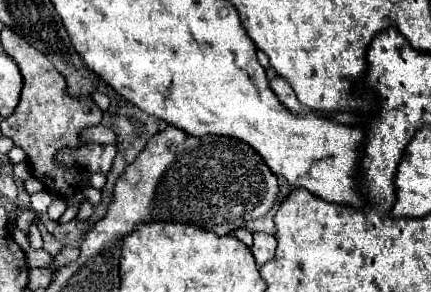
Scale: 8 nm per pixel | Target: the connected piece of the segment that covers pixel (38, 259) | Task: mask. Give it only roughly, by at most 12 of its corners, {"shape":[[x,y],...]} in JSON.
{"shape":[[27,250],[31,268],[49,266],[51,256],[45,250]]}

